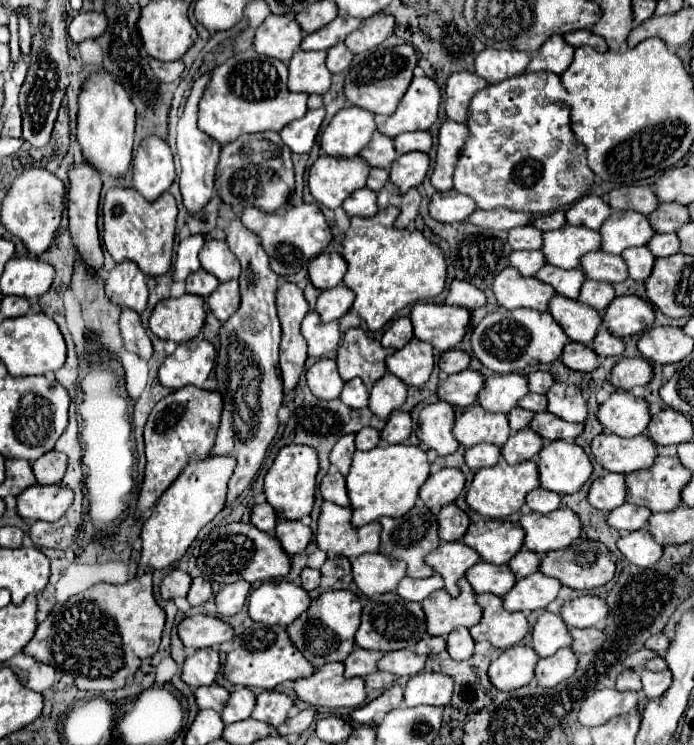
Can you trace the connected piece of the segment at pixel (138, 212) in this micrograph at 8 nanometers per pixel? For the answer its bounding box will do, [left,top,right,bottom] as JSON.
[104,188,176,276]

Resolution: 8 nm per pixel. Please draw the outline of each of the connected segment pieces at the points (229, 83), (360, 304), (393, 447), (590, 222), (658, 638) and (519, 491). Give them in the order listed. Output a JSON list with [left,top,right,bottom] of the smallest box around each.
[[198,50,306,144],[342,206,446,332],[346,444,430,528],[566,194,610,230],[644,632,668,656],[466,458,540,518]]

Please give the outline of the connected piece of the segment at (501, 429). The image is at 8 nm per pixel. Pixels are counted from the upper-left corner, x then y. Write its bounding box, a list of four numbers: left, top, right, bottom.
[452,404,510,448]

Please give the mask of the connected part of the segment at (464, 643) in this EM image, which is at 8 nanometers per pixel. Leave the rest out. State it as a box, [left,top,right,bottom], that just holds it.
[446,626,474,660]

